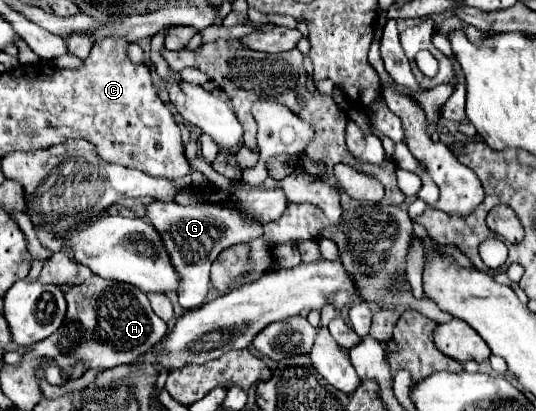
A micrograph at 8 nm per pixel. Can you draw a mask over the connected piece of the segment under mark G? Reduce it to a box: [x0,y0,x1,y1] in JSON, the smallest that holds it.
[146,200,262,310]

